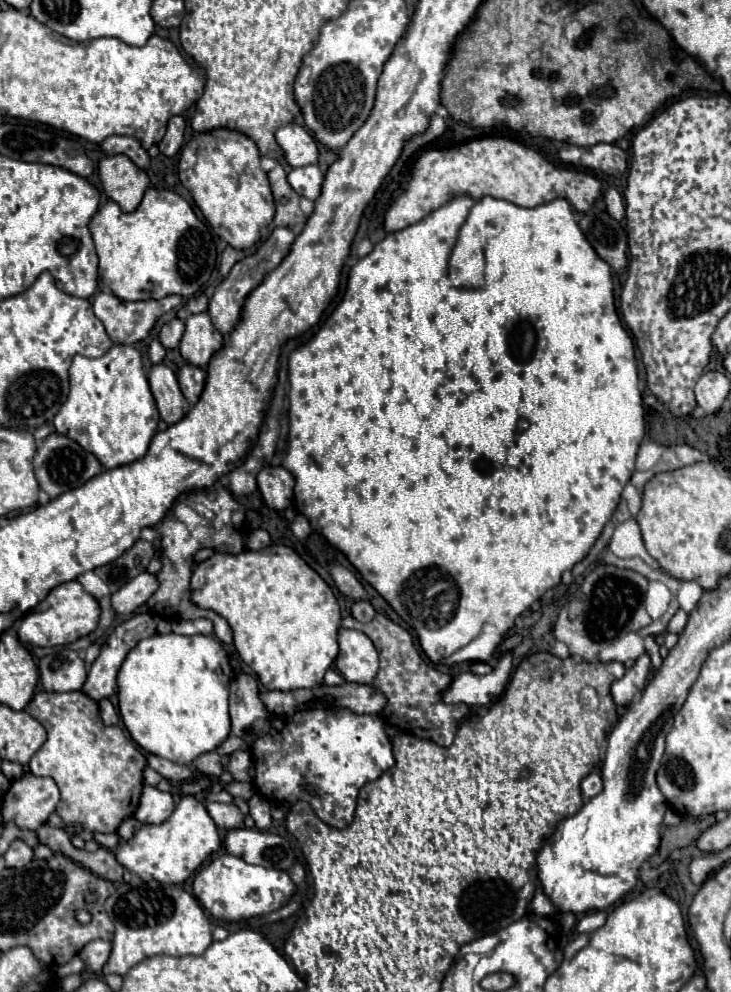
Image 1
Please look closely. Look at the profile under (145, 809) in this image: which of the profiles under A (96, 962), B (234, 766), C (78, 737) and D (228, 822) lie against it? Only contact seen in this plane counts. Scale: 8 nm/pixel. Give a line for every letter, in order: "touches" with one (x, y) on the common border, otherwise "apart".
A: apart
B: apart
C: touches (139, 799)
D: apart

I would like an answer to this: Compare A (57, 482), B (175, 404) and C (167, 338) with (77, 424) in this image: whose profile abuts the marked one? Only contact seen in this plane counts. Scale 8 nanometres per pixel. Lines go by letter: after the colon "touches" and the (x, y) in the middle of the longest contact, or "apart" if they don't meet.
A: touches (81, 447)
B: touches (153, 396)
C: apart

